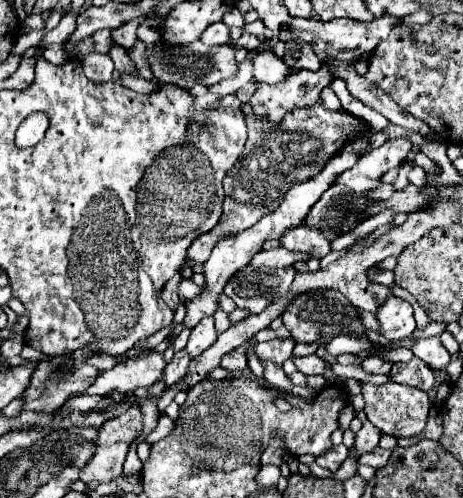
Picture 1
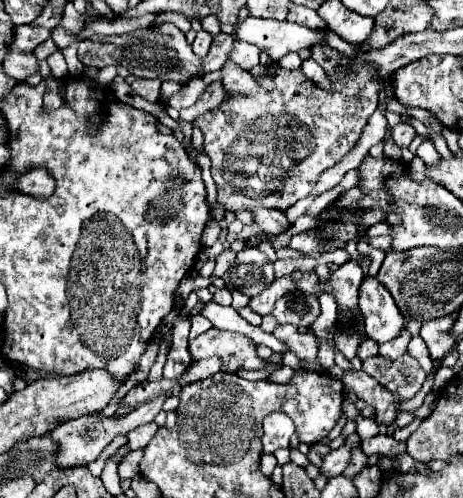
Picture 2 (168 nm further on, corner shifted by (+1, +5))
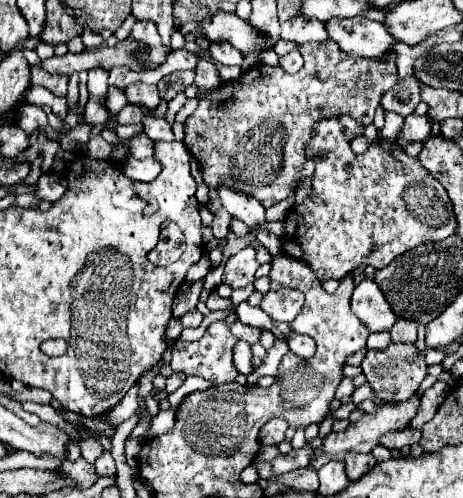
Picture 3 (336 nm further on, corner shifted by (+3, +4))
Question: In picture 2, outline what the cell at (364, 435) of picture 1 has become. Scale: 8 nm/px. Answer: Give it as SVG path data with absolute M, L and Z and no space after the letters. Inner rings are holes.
M354 432L352 436L348 436L348 440L344 442L344 446L340 446L338 450L332 450L332 452L328 452L326 456L322 456L322 464L320 464L320 474L324 476L324 478L334 478L334 476L338 476L338 474L342 474L344 472L344 468L348 466L348 458L350 458L350 446L352 444L358 444L360 442L360 438L358 438L358 434Z

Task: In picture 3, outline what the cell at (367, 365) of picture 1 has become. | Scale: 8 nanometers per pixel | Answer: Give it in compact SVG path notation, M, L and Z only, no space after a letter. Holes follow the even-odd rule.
M398 319L390 331L392 343L414 343L416 329L418 329L418 323L412 323L410 319Z

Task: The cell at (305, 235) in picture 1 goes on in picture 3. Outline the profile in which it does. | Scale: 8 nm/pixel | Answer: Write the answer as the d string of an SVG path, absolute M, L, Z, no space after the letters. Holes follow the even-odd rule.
M220 187L218 195L222 199L224 209L232 217L244 221L248 227L256 227L256 225L266 221L264 205L258 199L254 199L250 193L234 191L234 189L228 189L228 187Z

